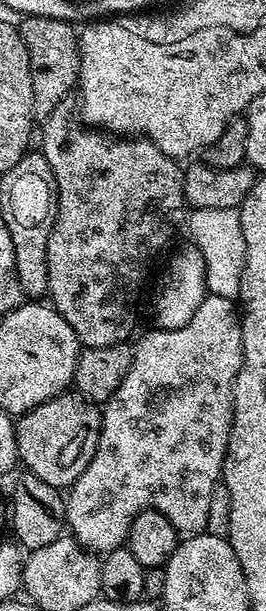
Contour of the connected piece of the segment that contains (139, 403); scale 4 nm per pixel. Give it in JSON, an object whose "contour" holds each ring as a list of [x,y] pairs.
{"contour":[[[207,294],[206,299],[200,301],[200,309],[196,309],[196,313],[192,313],[192,321],[188,321],[188,325],[180,325],[180,329],[153,330],[148,332],[139,343],[133,344],[134,356],[132,365],[128,369],[128,377],[124,377],[124,381],[120,381],[120,389],[116,389],[114,397],[101,408],[102,428],[100,429],[100,441],[96,445],[96,453],[92,457],[88,469],[84,469],[84,473],[80,473],[80,477],[68,488],[68,494],[65,496],[66,525],[69,534],[78,542],[79,547],[85,547],[86,550],[95,553],[115,551],[117,547],[123,546],[130,532],[132,521],[145,511],[162,513],[164,517],[168,517],[168,521],[172,521],[172,525],[183,536],[203,534],[208,525],[208,509],[211,508],[212,491],[222,478],[222,466],[234,420],[234,382],[242,368],[242,320],[236,310],[235,300]]]}

